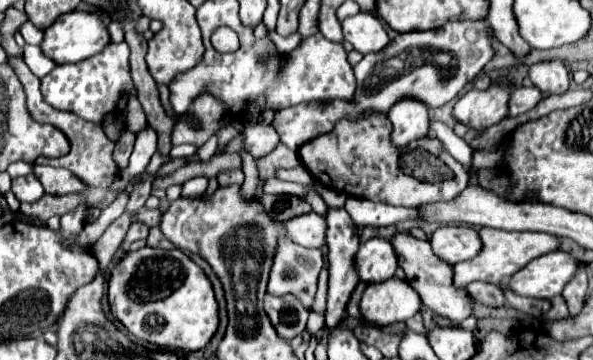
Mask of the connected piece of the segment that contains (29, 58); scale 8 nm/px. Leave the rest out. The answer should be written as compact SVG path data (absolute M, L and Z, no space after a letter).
M24 45L24 63L40 79L56 67L56 63L52 59L46 59L46 55L42 53L40 47L30 47L30 45Z

